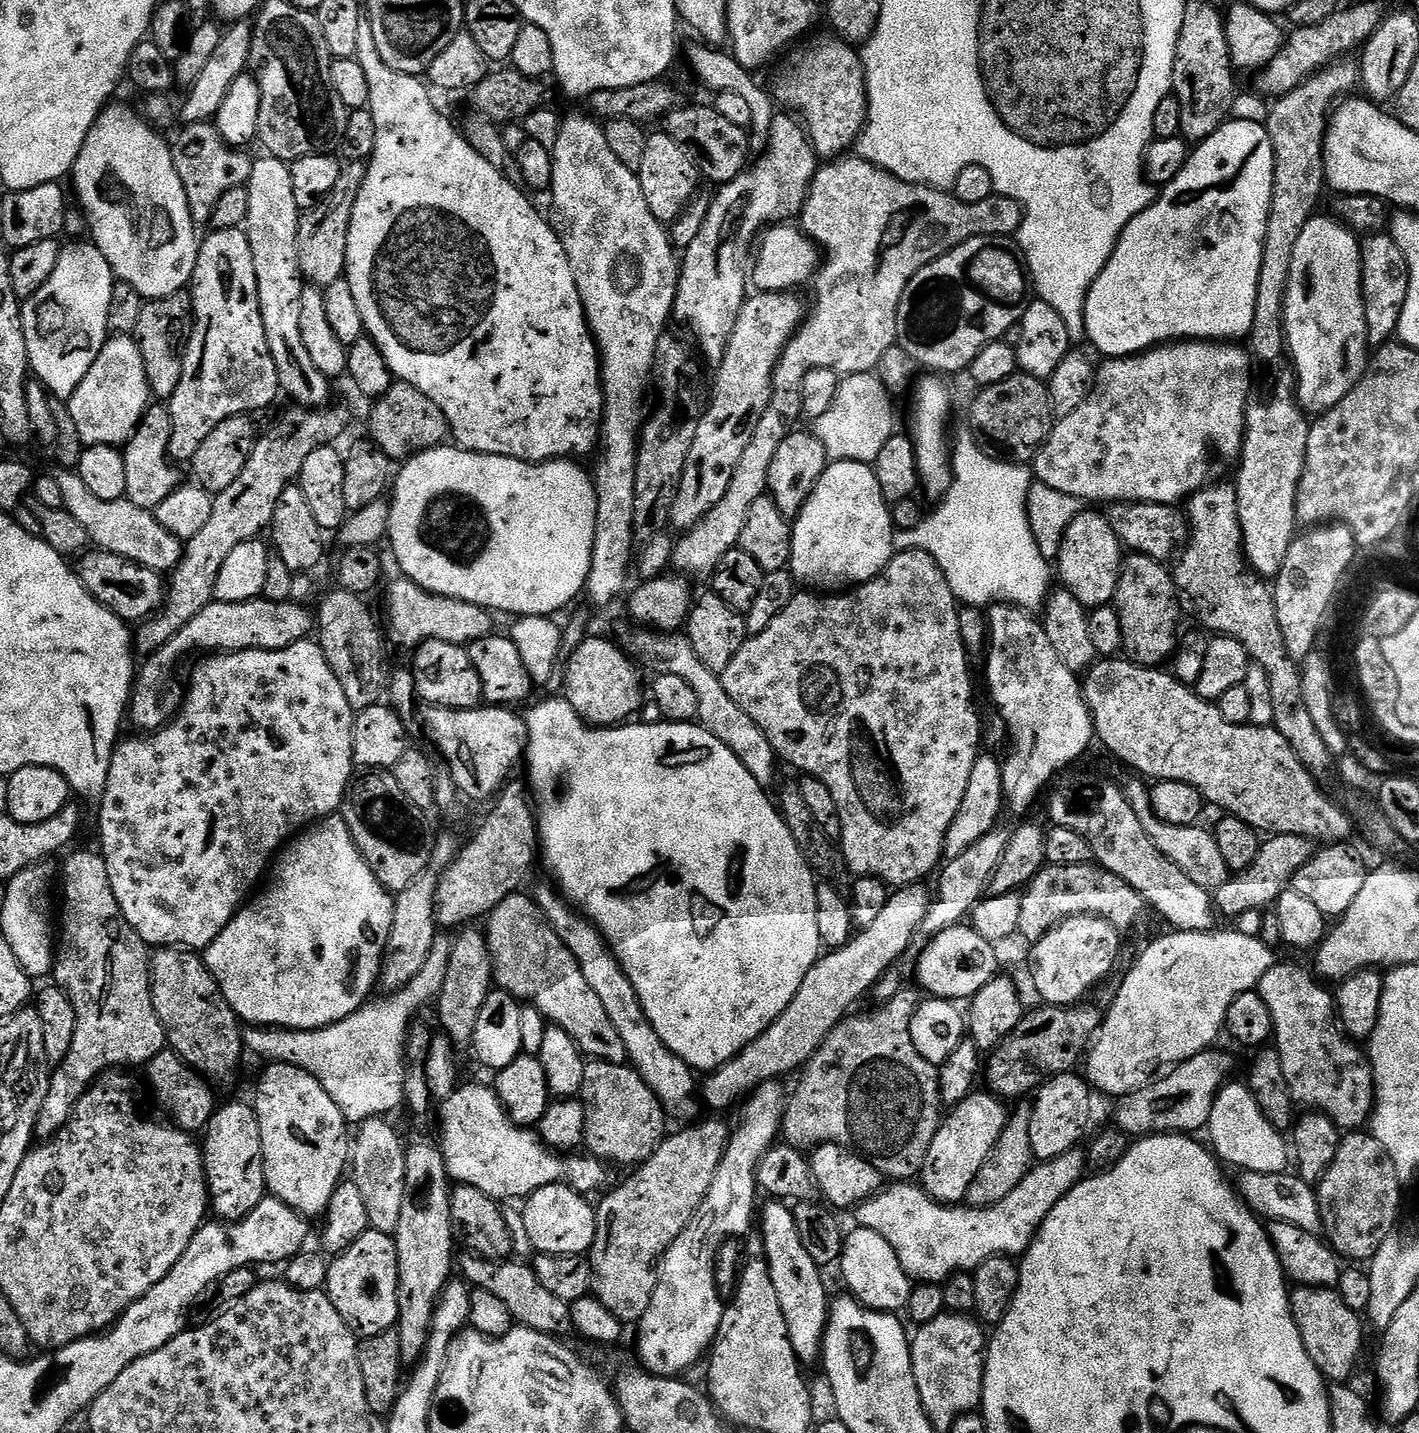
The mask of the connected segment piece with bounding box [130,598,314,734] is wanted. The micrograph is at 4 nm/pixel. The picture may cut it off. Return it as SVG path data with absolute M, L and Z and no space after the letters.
M265 598L246 602L222 602L216 600L202 614L194 614L191 622L166 642L157 652L151 653L148 660L139 665L134 681L134 691L130 701L130 720L137 724L137 729L151 734L160 731L166 724L171 724L183 709L186 688L176 675L180 672L180 663L191 652L203 653L215 650L217 653L245 652L247 648L258 650L282 650L300 640L309 639L314 632L314 616L297 602L270 601Z

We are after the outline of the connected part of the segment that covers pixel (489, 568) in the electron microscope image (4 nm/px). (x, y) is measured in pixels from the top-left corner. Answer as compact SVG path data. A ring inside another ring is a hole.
M437 446L427 448L425 452L418 452L408 457L399 465L394 476L394 491L390 496L388 510L388 535L387 543L392 543L392 556L396 564L401 568L403 575L415 584L421 584L428 592L439 596L449 596L462 602L477 604L491 610L493 613L516 612L517 617L522 616L546 616L551 617L552 612L559 610L563 604L568 604L576 595L585 591L588 575L590 574L590 562L594 554L594 532L596 519L598 518L598 498L596 497L596 485L593 477L584 468L579 468L577 461L572 458L562 460L546 460L543 464L533 464L526 460L515 460L509 456L484 456L480 452L466 452L459 446ZM472 520L484 520L488 523L488 541L484 544L484 552L480 552L471 560L472 556ZM444 548L456 561L444 560ZM540 564L540 576L536 573L536 567Z

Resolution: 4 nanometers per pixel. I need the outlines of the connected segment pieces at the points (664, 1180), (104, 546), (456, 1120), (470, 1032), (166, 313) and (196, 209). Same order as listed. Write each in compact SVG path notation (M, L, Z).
M704 1120L693 1123L691 1126L684 1126L681 1132L665 1135L664 1141L660 1143L654 1150L654 1154L649 1160L644 1161L635 1169L633 1176L628 1176L604 1201L599 1205L595 1205L596 1213L596 1237L590 1249L590 1259L592 1262L592 1279L594 1281L594 1295L597 1300L602 1302L602 1306L606 1306L612 1312L615 1312L621 1320L625 1322L638 1322L646 1314L646 1306L650 1306L650 1298L656 1289L656 1269L660 1266L660 1260L666 1254L668 1247L674 1242L674 1238L678 1238L678 1234L682 1234L682 1230L686 1230L686 1226L690 1222L690 1218L694 1218L694 1214L698 1210L698 1206L702 1206L702 1202L706 1198L706 1194L710 1190L710 1182L714 1182L714 1174L718 1174L718 1162L722 1162L722 1154L728 1145L728 1137L730 1135L729 1125L724 1125L720 1120Z
M76 470L57 471L55 478L62 486L63 509L85 527L91 543L97 549L130 558L130 562L138 562L161 574L171 573L172 569L180 565L186 551L181 537L158 523L149 509L134 506L127 498L103 500L98 498L98 494L90 494L90 486L82 482Z
M468 1084L457 1088L450 1098L446 1098L440 1105L440 1128L444 1131L442 1147L444 1150L444 1161L448 1167L448 1175L456 1184L469 1184L482 1194L497 1202L504 1200L520 1200L530 1198L542 1186L551 1184L562 1184L567 1182L570 1187L581 1194L596 1192L608 1180L609 1165L599 1160L597 1156L583 1154L561 1154L555 1149L548 1147L540 1138L539 1131L528 1126L515 1124L504 1104L496 1095L495 1087L484 1084Z
M476 926L463 929L452 941L452 950L446 966L446 982L435 1001L434 1008L440 1011L440 1024L443 1035L452 1039L457 1049L467 1049L476 1036L478 1014L482 1014L482 1002L494 991L492 975L492 955L488 949L488 938Z
M187 291L176 292L161 300L150 300L143 305L134 336L143 355L151 391L158 397L170 398L182 382L184 354L192 337L192 297Z
M215 123L189 124L181 127L176 136L176 144L171 145L174 166L178 170L178 178L182 178L182 186L186 190L186 202L190 206L192 221L204 226L212 220L220 199L235 188L243 189L252 173L251 155L239 148L232 148L222 138Z

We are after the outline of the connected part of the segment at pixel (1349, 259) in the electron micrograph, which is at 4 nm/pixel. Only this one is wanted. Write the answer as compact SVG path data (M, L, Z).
M1313 215L1306 226L1302 226L1302 234L1298 234L1298 242L1294 242L1294 258L1290 258L1290 274L1284 295L1284 338L1294 369L1294 395L1308 414L1323 414L1338 406L1338 402L1342 402L1342 398L1346 398L1346 394L1350 394L1352 387L1362 379L1370 359L1364 291L1360 281L1361 241L1347 224L1331 215L1320 215Z

